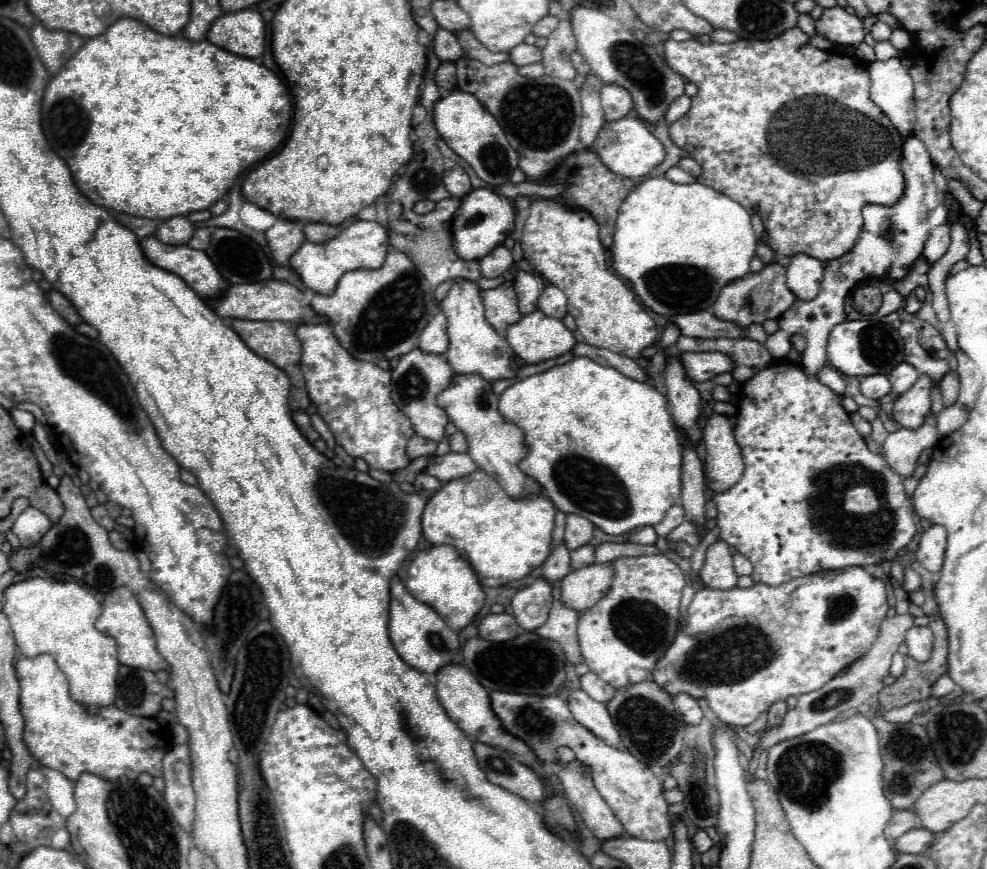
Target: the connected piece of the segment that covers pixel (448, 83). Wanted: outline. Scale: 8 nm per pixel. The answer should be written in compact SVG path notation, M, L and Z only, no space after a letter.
M441 63L441 67L435 73L435 81L443 91L453 91L457 89L457 79L455 79L455 63Z

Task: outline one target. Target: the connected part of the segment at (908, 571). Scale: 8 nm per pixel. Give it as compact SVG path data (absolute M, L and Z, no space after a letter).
M905 567L905 575L903 575L903 589L907 593L913 593L917 589L921 589L921 577L911 569L911 567Z

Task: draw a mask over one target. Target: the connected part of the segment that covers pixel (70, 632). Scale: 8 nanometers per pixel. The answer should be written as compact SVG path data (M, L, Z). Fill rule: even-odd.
M35 577L9 585L5 589L3 603L3 611L9 617L19 651L25 657L43 653L53 655L59 669L69 679L71 697L89 713L115 703L119 671L117 643L109 635L103 635L95 629L95 621L103 613L105 595L107 593L91 589L78 581L63 582Z

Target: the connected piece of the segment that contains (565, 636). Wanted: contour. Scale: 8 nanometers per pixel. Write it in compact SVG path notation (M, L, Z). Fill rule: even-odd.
M559 581L553 583L553 607L549 611L549 619L535 633L545 639L557 641L563 647L567 661L577 665L581 661L581 651L579 651L579 643L577 643L579 613L575 609L569 609L563 605L559 585L561 585Z

